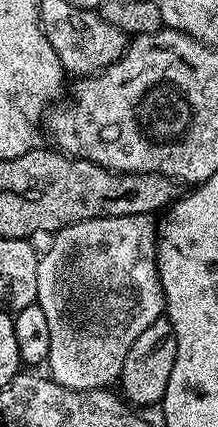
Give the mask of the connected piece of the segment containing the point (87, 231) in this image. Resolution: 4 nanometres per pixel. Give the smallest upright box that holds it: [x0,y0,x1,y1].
[36,214,165,392]

